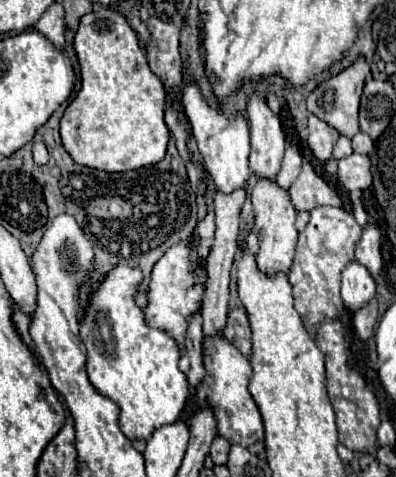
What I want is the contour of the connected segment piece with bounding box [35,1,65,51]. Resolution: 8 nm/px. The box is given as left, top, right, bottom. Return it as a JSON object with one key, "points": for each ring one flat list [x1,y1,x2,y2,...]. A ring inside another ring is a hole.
{"points":[[55,1,43,13,43,17,35,25,35,29,39,33,43,33,55,45,55,49,59,49,59,51,63,49,63,29,65,29,65,25,63,25,63,7,61,7,59,1]]}

